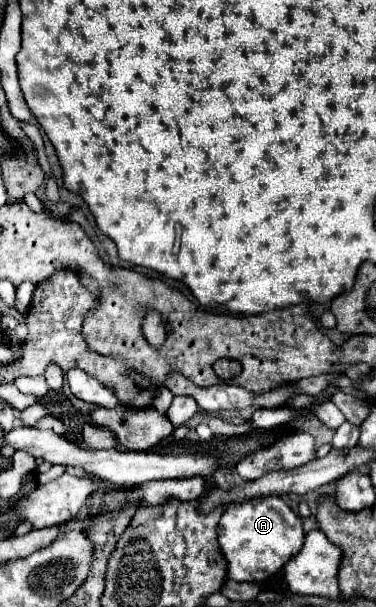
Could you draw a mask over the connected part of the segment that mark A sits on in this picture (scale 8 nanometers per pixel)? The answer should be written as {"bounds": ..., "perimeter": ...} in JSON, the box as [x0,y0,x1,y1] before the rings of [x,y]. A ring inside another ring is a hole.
{"bounds":[218,496,304,582],"perimeter":[[[280,496],[250,498],[230,504],[224,510],[218,528],[218,544],[228,560],[228,578],[236,582],[264,582],[276,574],[304,542],[302,520]]]}

